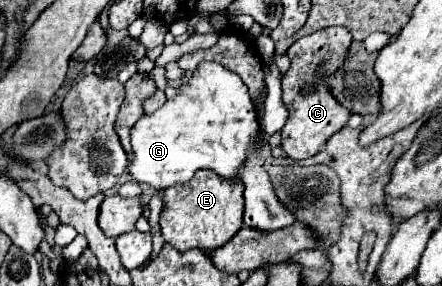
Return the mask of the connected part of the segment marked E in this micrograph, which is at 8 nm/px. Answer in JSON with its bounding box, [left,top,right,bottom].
[160,171,244,253]

